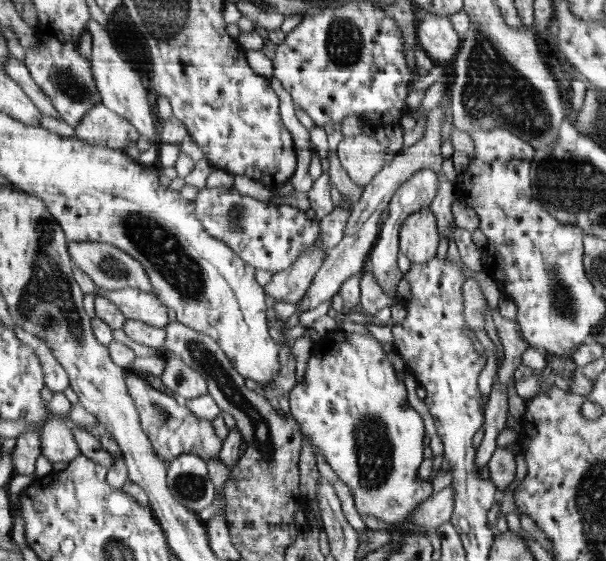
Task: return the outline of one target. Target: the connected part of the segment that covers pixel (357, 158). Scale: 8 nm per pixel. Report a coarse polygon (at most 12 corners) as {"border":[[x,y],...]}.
{"border":[[367,134],[345,136],[336,155],[351,180],[367,186],[385,147]]}

